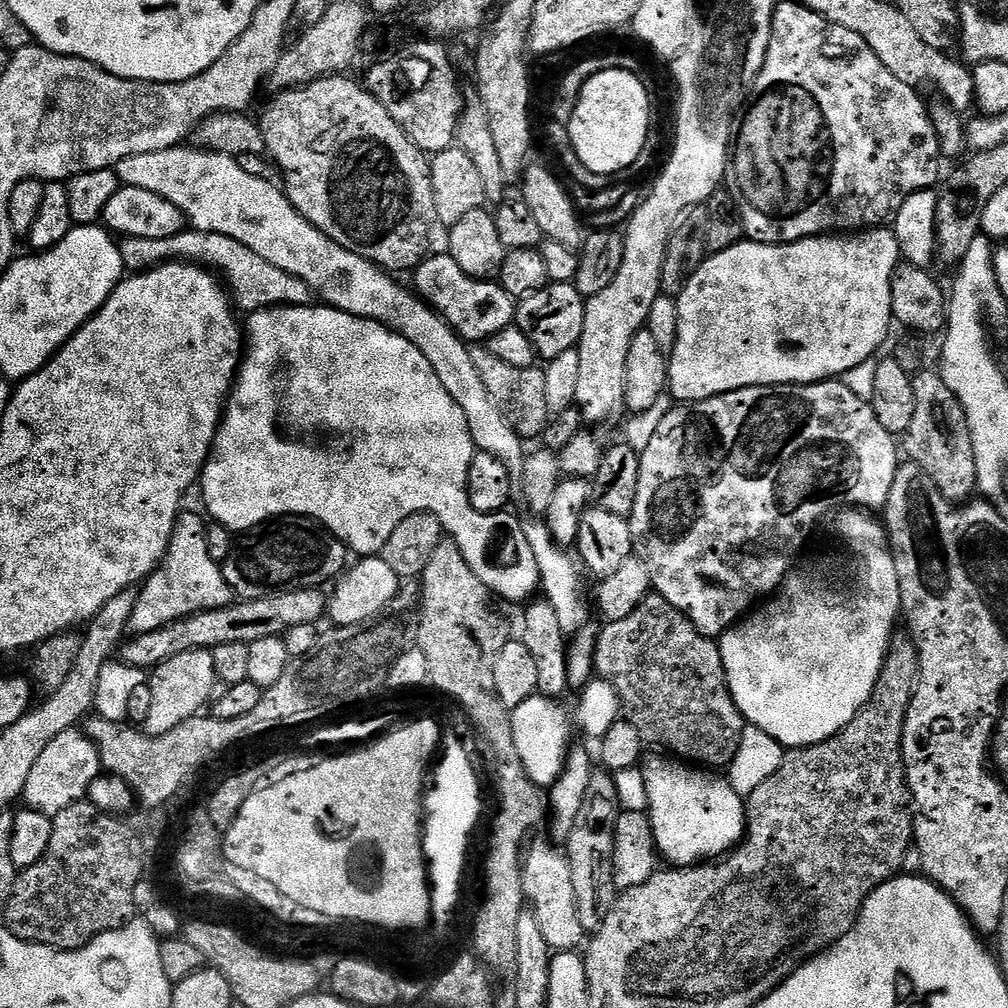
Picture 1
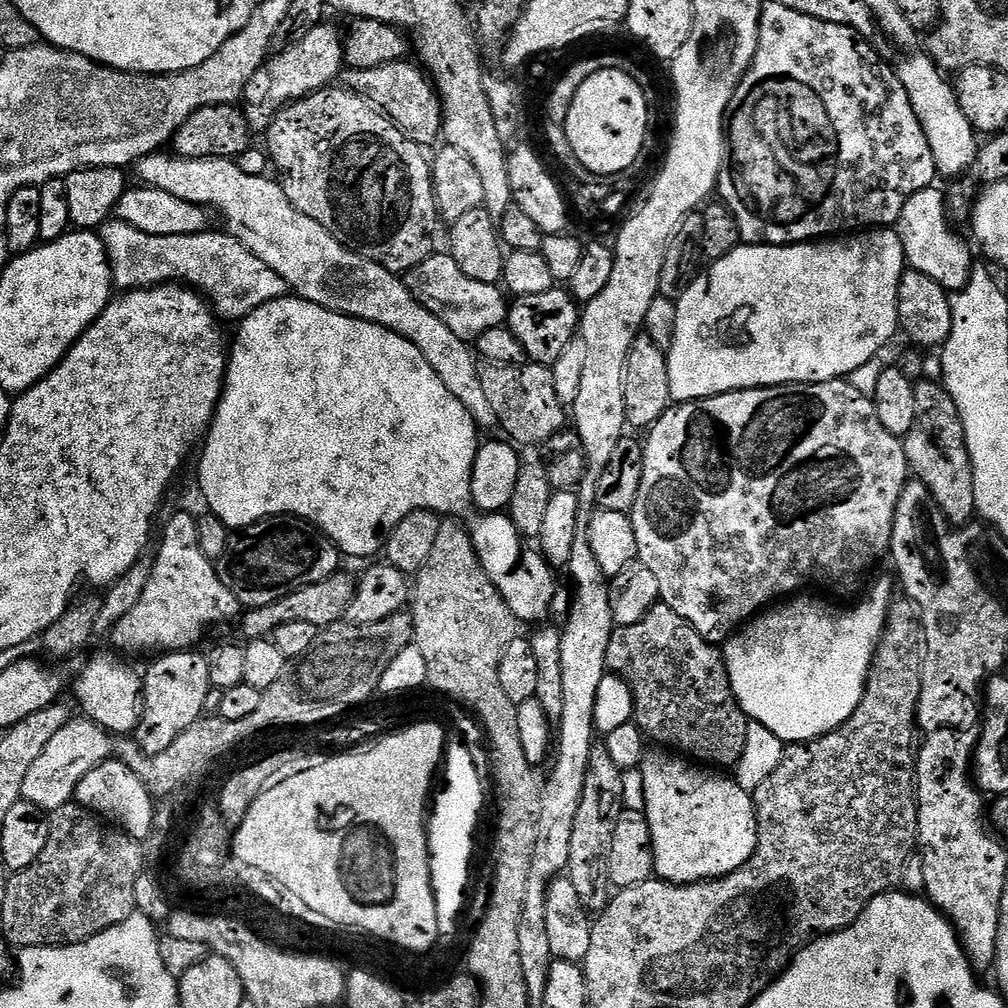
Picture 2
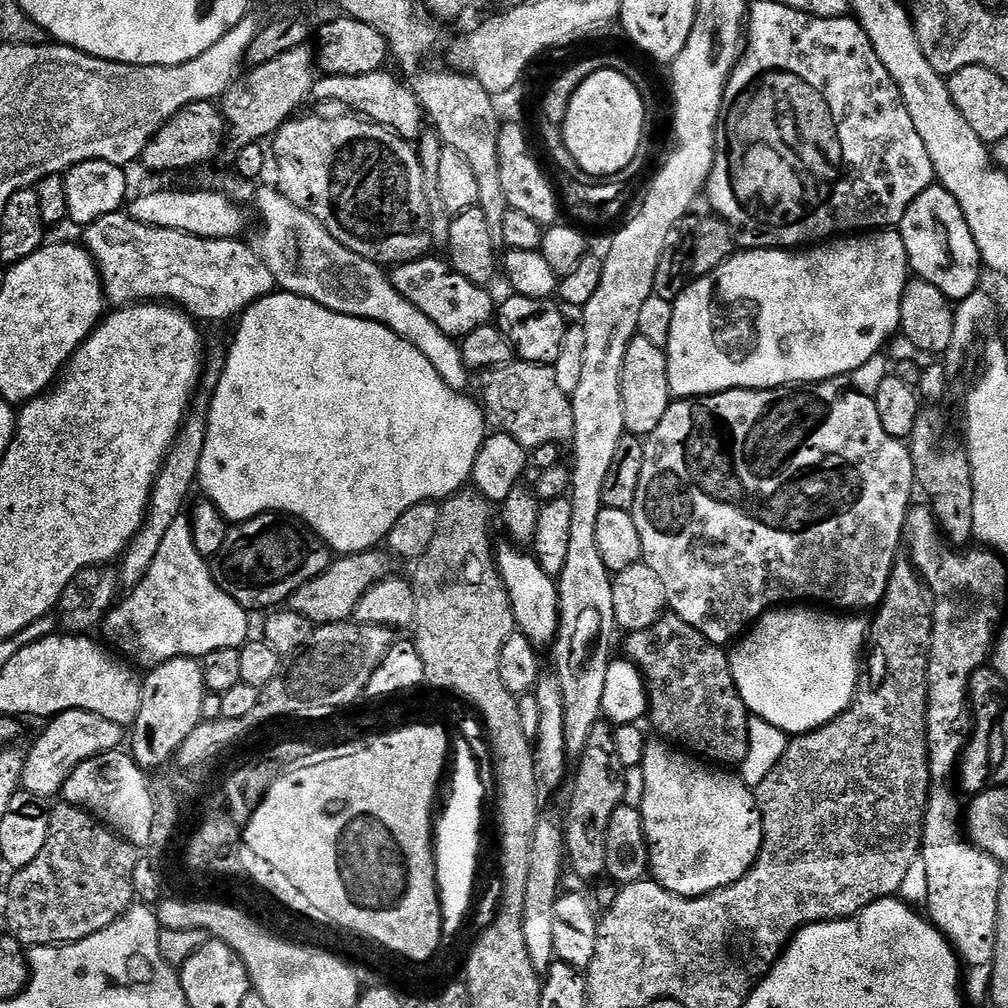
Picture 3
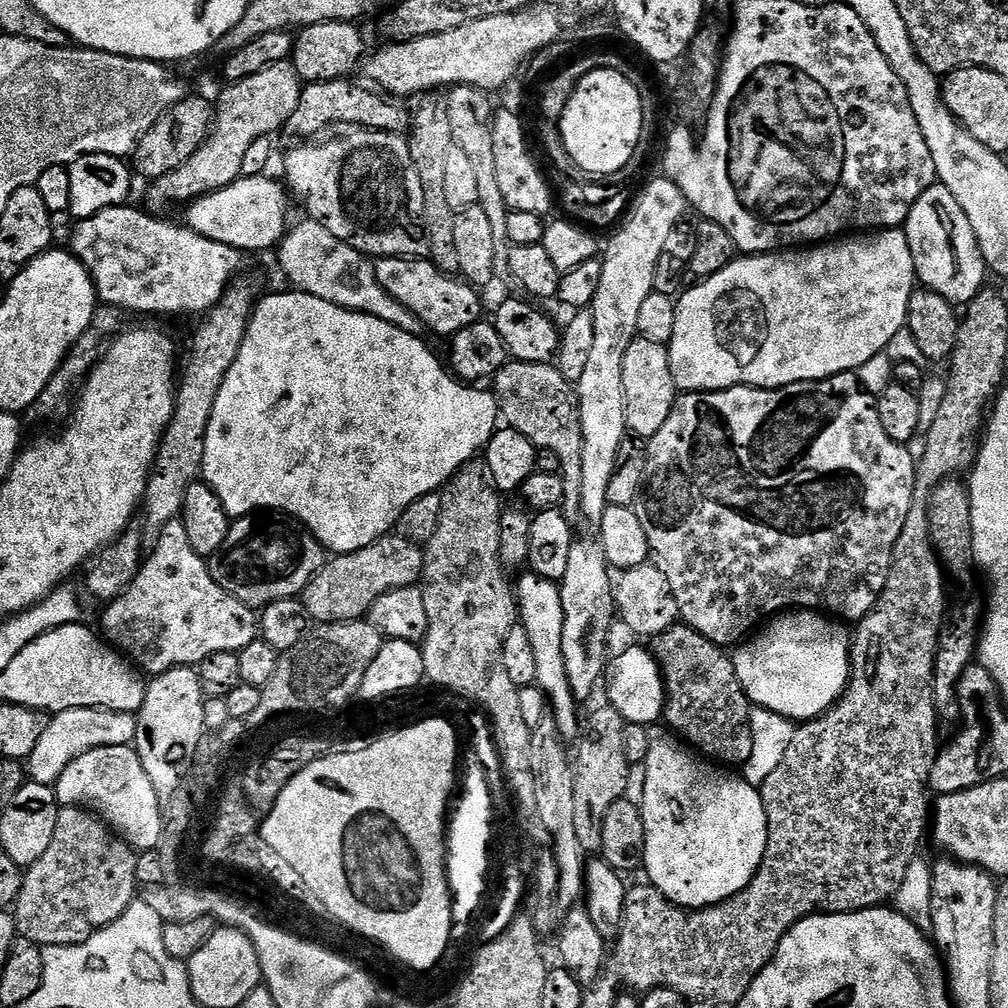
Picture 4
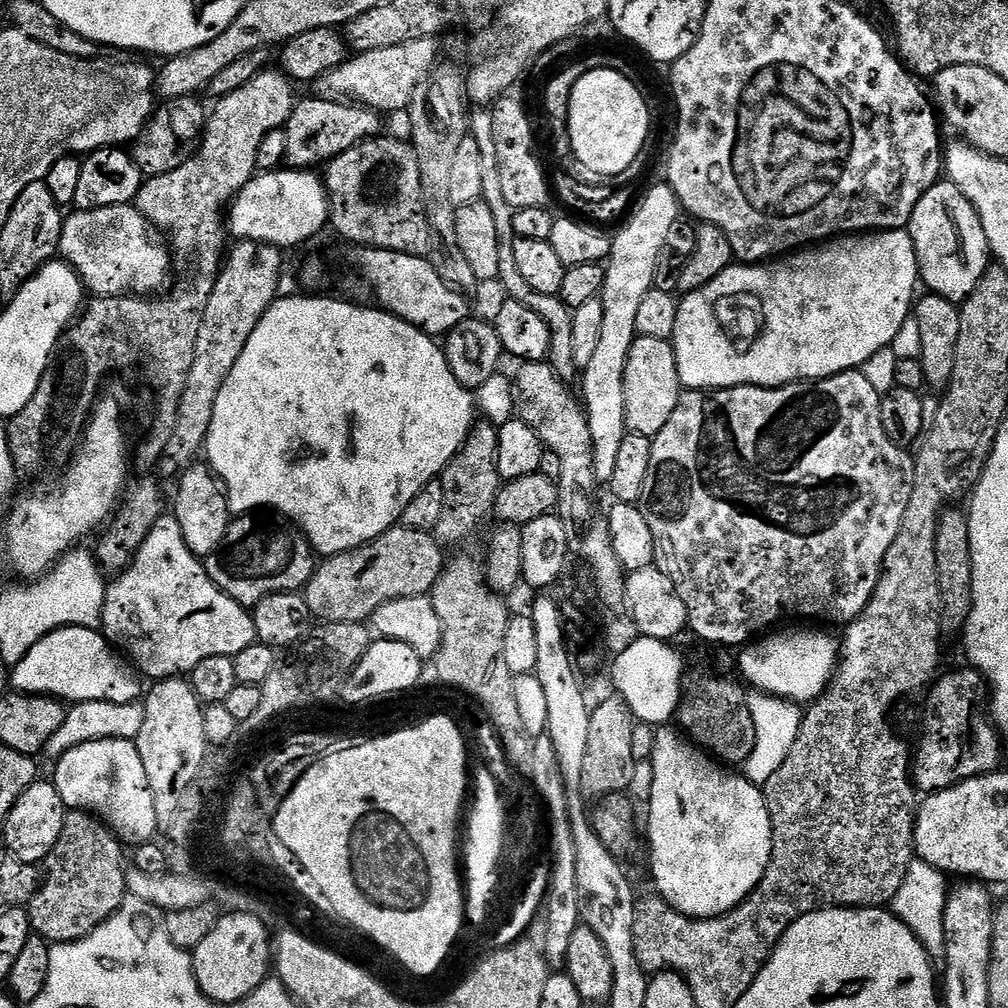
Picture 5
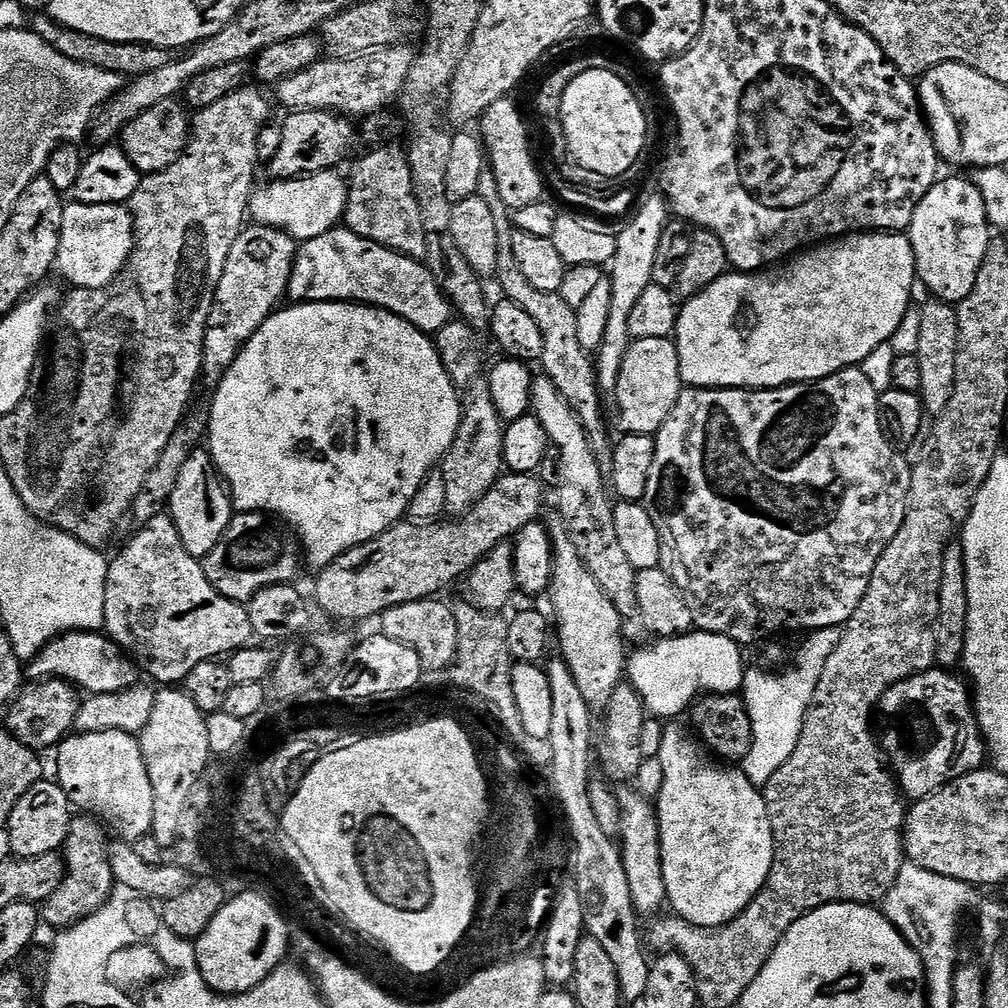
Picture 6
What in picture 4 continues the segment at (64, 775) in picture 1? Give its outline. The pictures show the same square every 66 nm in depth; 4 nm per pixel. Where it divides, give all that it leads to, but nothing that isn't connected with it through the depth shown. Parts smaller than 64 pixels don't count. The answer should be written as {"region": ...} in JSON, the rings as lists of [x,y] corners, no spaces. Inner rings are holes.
{"region":[[[71,708],[70,710],[62,710],[49,719],[42,738],[38,738],[38,746],[34,746],[34,754],[28,756],[26,761],[27,779],[33,784],[54,786],[58,782],[62,770],[66,770],[66,766],[70,766],[70,762],[74,762],[74,758],[82,758],[82,754],[86,754],[90,750],[98,750],[102,746],[129,746],[135,739],[136,717],[131,712],[115,712],[105,708]]]}

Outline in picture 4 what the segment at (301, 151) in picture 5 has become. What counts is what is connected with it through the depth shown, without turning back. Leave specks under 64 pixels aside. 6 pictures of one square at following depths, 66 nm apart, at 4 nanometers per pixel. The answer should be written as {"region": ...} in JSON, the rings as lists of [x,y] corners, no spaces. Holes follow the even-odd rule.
{"region":[[[352,80],[318,81],[316,84],[305,83],[300,90],[298,110],[290,114],[286,132],[300,138],[316,138],[319,132],[327,130],[331,124],[352,124],[353,129],[370,132],[395,132],[404,134],[410,128],[410,112],[399,108],[395,99],[365,86],[363,83],[351,84]]]}

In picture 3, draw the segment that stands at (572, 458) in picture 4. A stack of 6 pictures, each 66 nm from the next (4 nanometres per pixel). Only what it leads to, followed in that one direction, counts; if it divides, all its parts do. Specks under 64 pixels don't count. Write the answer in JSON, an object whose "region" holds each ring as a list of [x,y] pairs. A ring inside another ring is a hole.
{"region":[[[519,358],[501,368],[490,368],[480,380],[487,415],[497,420],[508,436],[513,436],[523,448],[533,450],[547,444],[564,446],[574,435],[574,406],[572,397],[558,386],[554,370],[547,364],[531,364]]]}

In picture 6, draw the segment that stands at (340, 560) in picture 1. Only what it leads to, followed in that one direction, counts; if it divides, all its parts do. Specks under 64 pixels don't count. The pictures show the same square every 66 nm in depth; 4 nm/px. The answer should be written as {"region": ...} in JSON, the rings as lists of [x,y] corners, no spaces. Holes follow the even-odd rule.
{"region":[[[237,511],[232,517],[230,526],[226,526],[226,534],[222,534],[222,542],[210,550],[210,554],[202,561],[206,578],[210,578],[210,586],[218,590],[226,598],[237,602],[246,602],[258,594],[258,590],[266,590],[266,586],[293,583],[302,568],[302,549],[287,524],[278,516],[266,512]]]}

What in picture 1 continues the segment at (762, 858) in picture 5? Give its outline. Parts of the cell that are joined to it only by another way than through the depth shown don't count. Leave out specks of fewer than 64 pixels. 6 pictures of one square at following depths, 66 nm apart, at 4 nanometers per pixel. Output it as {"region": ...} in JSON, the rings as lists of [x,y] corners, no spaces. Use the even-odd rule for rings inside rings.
{"region":[[[648,754],[642,761],[646,811],[654,826],[657,853],[677,868],[727,856],[746,835],[745,797],[735,792],[727,779],[719,780],[719,775],[703,767],[664,756]]]}

